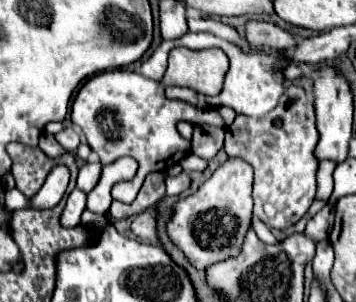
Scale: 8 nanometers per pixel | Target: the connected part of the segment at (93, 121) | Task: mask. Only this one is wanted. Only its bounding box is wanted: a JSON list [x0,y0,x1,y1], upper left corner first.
[70,71,226,203]

